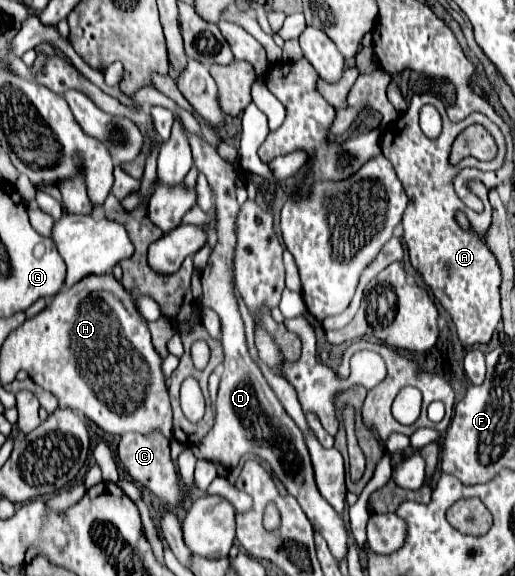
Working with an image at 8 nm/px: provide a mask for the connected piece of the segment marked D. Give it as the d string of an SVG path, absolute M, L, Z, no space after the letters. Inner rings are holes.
M190 136L192 144L192 158L194 166L208 178L208 184L214 192L214 210L216 210L216 244L212 248L212 254L208 258L208 264L202 272L202 304L206 308L212 308L222 324L222 348L224 348L224 372L220 380L220 390L216 398L216 422L214 428L192 446L192 452L198 460L216 462L222 468L228 470L228 460L240 460L246 452L256 454L260 460L266 460L276 476L284 482L288 494L292 494L298 504L302 506L306 518L312 522L314 530L322 534L322 538L328 542L330 552L336 560L342 560L348 550L348 532L344 528L342 516L322 500L322 494L318 492L314 484L314 472L310 464L310 454L304 444L304 436L298 430L298 426L290 420L282 404L278 402L276 394L268 386L266 378L262 376L258 364L254 364L254 358L250 356L246 348L246 330L244 320L238 312L238 298L234 294L234 244L238 244L236 230L238 226L234 220L238 220L238 208L236 202L236 168L222 160L216 148L206 144L202 138Z

